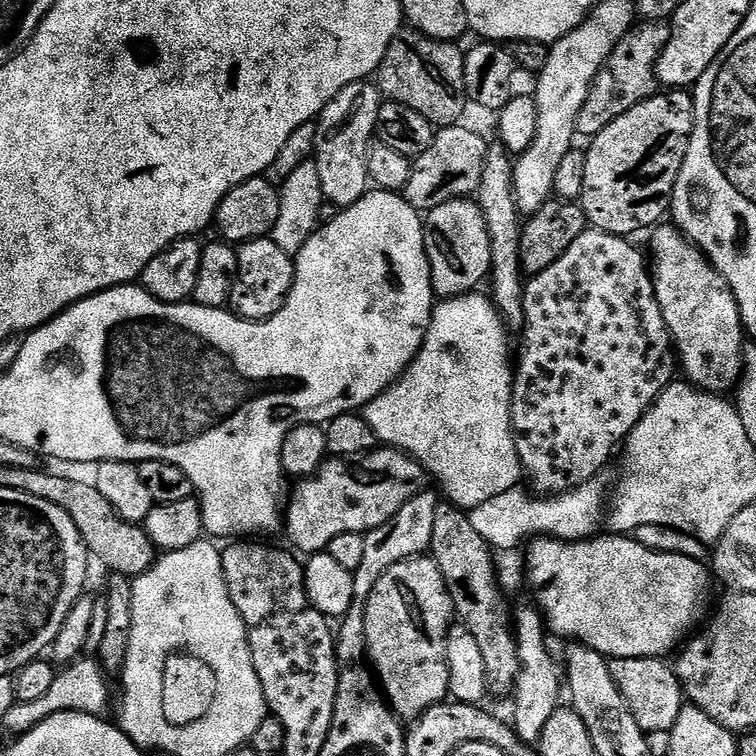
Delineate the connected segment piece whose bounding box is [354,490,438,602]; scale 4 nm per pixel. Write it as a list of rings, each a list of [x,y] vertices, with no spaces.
[[[431,490],[420,492],[406,506],[402,506],[402,510],[398,510],[398,514],[394,514],[392,520],[387,520],[385,524],[373,528],[364,536],[365,549],[362,564],[354,571],[356,578],[354,594],[357,601],[363,602],[368,599],[378,578],[382,578],[382,574],[386,574],[386,570],[390,570],[390,566],[427,553],[431,549],[437,503],[438,497]]]

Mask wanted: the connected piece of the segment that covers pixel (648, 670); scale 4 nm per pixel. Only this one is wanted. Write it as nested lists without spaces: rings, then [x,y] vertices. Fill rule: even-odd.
[[[647,656],[646,658],[622,658],[612,660],[614,682],[626,698],[628,709],[634,714],[638,726],[645,734],[671,732],[678,722],[678,714],[684,709],[686,697],[684,689],[680,687],[680,679],[676,677],[673,665],[660,658]]]

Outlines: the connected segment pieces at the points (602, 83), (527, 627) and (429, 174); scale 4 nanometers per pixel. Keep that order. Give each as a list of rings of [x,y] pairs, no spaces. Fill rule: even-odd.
[[[644,22],[635,30],[628,32],[622,42],[614,48],[614,54],[602,66],[586,98],[586,106],[578,114],[577,133],[591,138],[598,135],[614,118],[622,118],[626,110],[634,110],[642,102],[657,95],[656,63],[672,33],[671,27],[664,22]]]
[[[537,607],[522,609],[514,616],[514,631],[516,645],[519,647],[520,674],[517,680],[514,697],[516,696],[516,708],[512,725],[516,735],[525,744],[537,745],[543,730],[550,718],[558,711],[560,704],[560,686],[562,690],[563,671],[548,650],[546,634],[548,628],[543,613]]]
[[[453,126],[441,128],[436,133],[436,144],[426,154],[412,160],[410,182],[402,193],[408,205],[421,214],[433,212],[451,200],[467,200],[480,191],[483,171],[486,170],[486,154],[490,144],[472,128]]]

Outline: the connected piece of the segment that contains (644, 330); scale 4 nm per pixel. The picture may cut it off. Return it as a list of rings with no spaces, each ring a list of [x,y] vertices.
[[[585,230],[542,274],[531,277],[524,285],[524,349],[518,352],[518,363],[514,368],[512,381],[512,432],[516,435],[516,449],[520,464],[524,468],[524,476],[532,479],[531,487],[545,497],[560,496],[597,479],[600,471],[608,464],[612,455],[617,455],[618,449],[627,441],[628,435],[638,426],[641,418],[648,413],[652,403],[673,383],[675,372],[678,372],[678,357],[676,346],[666,318],[662,316],[662,306],[656,297],[656,283],[652,280],[649,261],[632,245],[631,239],[615,236],[599,230]]]

